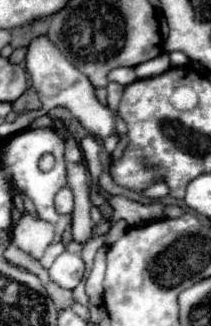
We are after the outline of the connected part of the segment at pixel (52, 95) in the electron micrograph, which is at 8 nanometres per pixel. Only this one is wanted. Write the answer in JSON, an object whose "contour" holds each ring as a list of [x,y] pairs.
{"contour":[[[38,37],[28,45],[26,69],[32,77],[32,85],[34,85],[36,93],[40,95],[40,101],[46,111],[54,109],[54,107],[68,109],[90,135],[94,135],[102,141],[110,135],[118,135],[116,117],[114,117],[112,109],[98,101],[96,87],[90,85],[90,79],[82,71],[78,71],[74,65],[70,65],[70,61],[66,61],[66,57],[62,57],[60,49],[48,37]]]}

